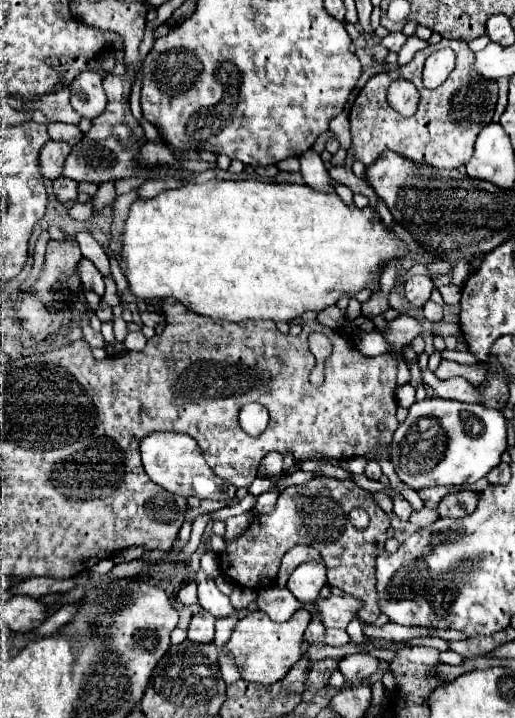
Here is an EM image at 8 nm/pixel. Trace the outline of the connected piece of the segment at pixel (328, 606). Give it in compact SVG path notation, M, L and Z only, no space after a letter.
M329 596L329 598L317 598L313 602L317 606L317 620L325 628L341 628L345 630L351 618L359 612L361 602L353 596Z

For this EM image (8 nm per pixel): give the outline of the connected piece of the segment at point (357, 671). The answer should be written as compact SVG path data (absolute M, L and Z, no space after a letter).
M349 654L341 658L339 672L345 676L347 682L351 680L363 680L379 670L379 660L369 654Z

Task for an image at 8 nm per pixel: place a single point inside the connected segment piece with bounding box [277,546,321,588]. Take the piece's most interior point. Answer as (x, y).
(299, 554)

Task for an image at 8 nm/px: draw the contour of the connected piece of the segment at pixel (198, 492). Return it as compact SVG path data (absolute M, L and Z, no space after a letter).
M155 432L141 440L141 458L143 458L143 468L149 474L149 478L173 494L179 494L183 498L195 496L201 500L203 498L209 498L209 500L235 498L235 488L223 482L217 474L213 474L213 470L203 458L201 448L189 434Z

